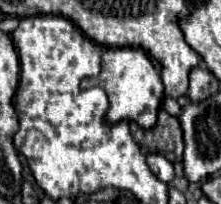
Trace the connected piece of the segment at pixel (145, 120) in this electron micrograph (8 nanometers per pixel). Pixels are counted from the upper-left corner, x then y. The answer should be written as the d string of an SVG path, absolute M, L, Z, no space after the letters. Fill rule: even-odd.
M106 48L102 54L102 72L100 76L92 78L92 86L100 86L108 94L108 110L104 116L106 124L118 124L118 120L132 120L144 130L156 124L164 86L160 74L154 70L152 62L142 50Z

